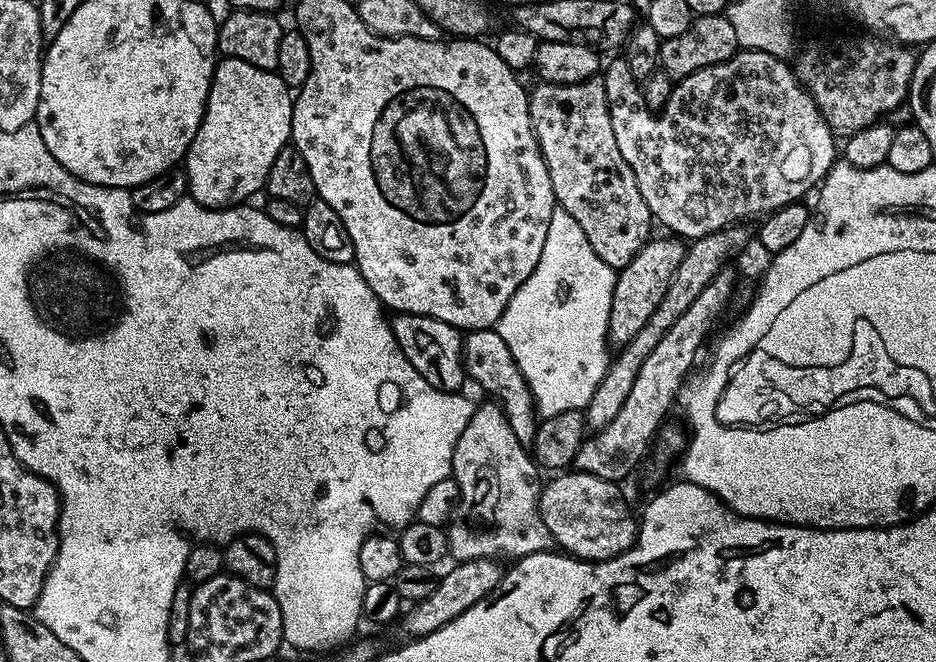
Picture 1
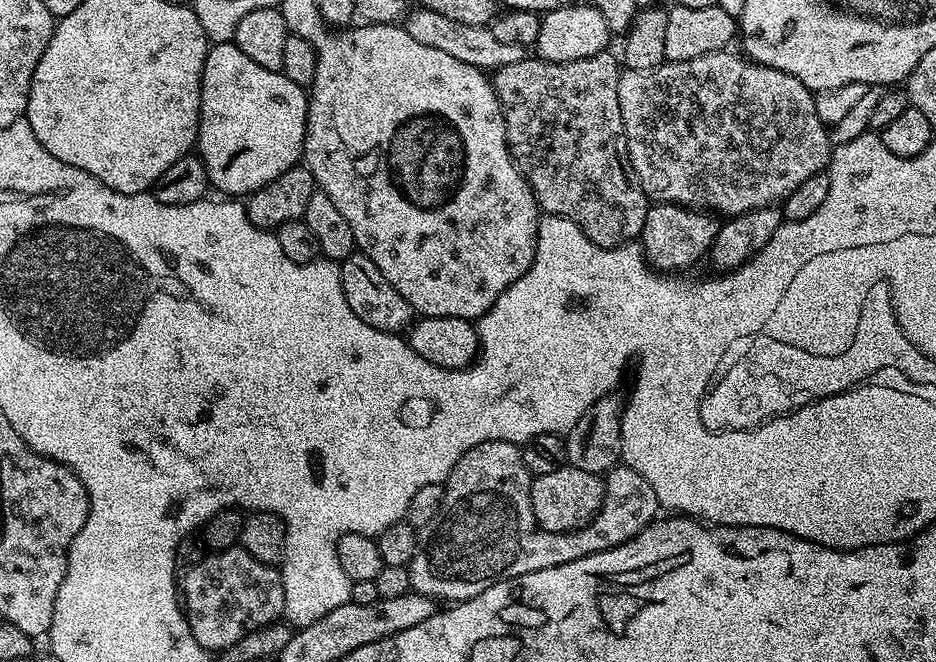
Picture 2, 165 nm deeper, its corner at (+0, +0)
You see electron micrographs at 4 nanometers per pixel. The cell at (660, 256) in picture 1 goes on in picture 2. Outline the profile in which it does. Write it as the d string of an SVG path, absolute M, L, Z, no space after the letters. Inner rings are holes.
M653 203L646 214L642 233L642 247L653 269L668 274L680 274L691 264L709 255L712 240L718 234L721 221L707 210L684 208L680 204Z

